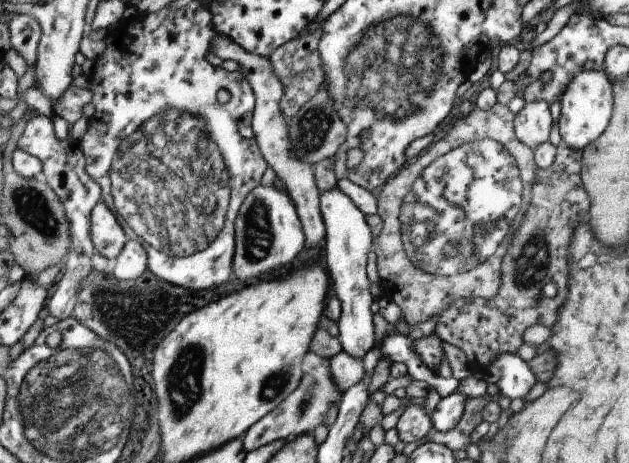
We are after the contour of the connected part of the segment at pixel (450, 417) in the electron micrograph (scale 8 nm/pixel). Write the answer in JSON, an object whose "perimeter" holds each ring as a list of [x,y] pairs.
{"perimeter":[[[455,392],[439,401],[431,416],[437,436],[455,430],[456,425],[465,417],[464,409],[468,399],[464,393]]]}

